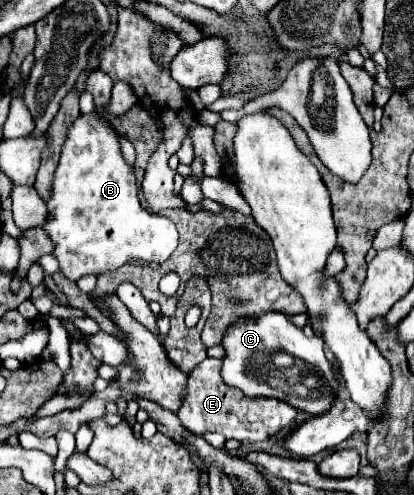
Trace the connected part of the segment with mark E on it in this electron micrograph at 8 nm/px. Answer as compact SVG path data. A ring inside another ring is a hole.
M206 358L188 374L186 392L182 394L182 404L176 412L186 430L196 436L210 430L222 432L226 438L234 438L240 442L262 442L294 422L298 412L286 402L280 402L276 398L246 398L240 390L224 386L220 378L220 366L222 360Z

